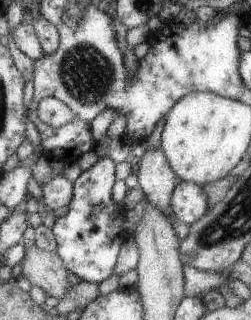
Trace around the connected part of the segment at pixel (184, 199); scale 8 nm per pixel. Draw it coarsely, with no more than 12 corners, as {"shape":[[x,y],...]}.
{"shape":[[198,184],[173,188],[169,210],[179,223],[193,224],[208,208]]}

